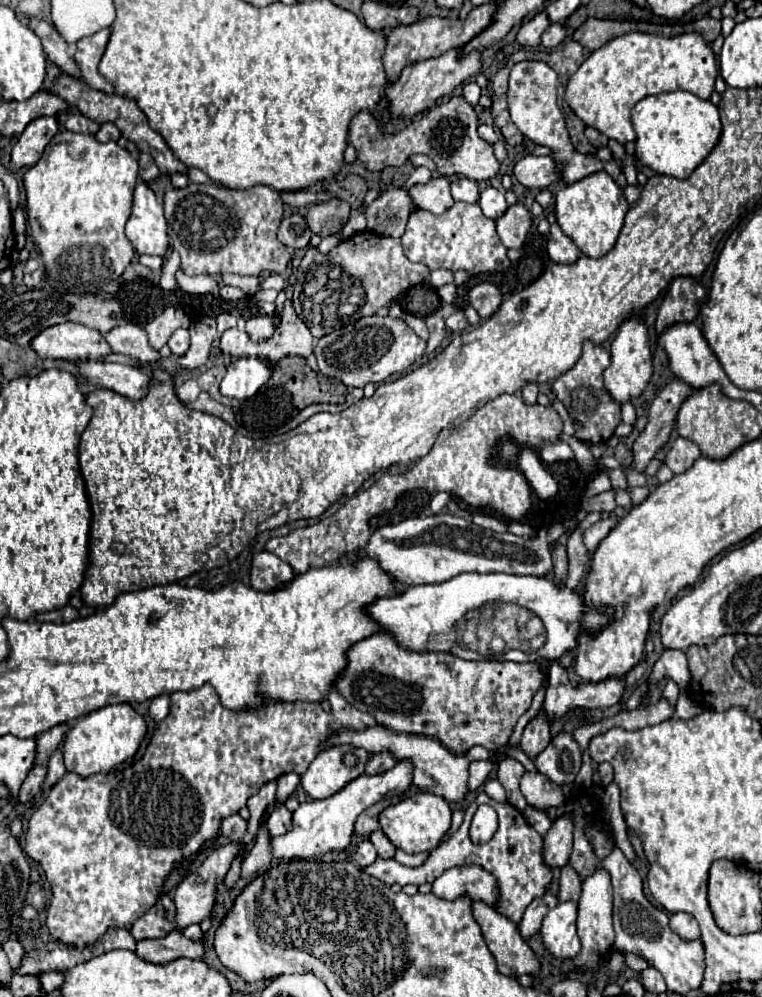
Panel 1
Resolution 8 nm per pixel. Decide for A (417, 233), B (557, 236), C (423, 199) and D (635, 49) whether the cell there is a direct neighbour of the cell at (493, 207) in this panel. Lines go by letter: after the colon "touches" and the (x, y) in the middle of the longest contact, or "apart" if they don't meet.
A: touches (483, 212)
B: apart
C: apart
D: apart

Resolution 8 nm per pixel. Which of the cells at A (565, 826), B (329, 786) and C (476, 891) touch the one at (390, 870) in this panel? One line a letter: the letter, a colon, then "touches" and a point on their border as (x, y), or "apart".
A: touches (542, 856)
B: apart
C: touches (472, 865)

